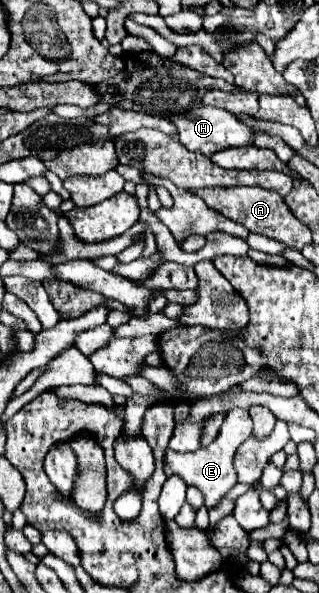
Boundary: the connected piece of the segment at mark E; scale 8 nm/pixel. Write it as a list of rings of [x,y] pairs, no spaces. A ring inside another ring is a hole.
[[[232,408],[226,418],[224,424],[220,428],[220,436],[208,444],[206,448],[200,448],[196,452],[190,454],[182,454],[182,452],[174,452],[174,450],[166,450],[166,464],[170,466],[172,474],[180,476],[188,486],[196,486],[202,494],[204,494],[204,506],[208,510],[216,508],[220,504],[220,500],[224,498],[224,494],[234,488],[236,484],[236,470],[234,470],[234,454],[238,450],[238,446],[252,434],[252,418],[246,410],[242,408]]]

